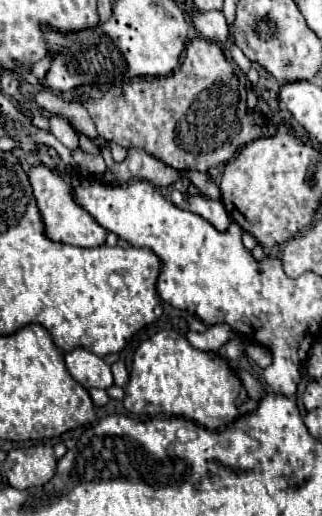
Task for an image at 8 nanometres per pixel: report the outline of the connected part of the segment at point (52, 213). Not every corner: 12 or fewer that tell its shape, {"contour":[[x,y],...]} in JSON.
{"contour":[[47,165],[29,171],[53,241],[99,247],[107,231]]}

